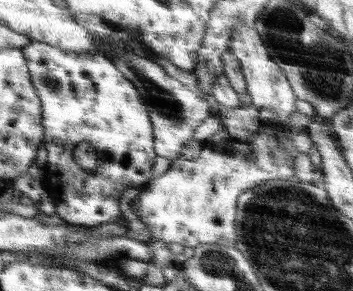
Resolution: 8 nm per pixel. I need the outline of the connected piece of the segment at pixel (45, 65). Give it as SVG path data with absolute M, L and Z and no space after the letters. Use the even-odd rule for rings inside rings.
M38 41L21 49L28 53L27 65L32 65L31 81L36 81L36 89L44 93L44 146L48 152L48 161L43 171L46 175L43 189L50 193L50 199L55 203L54 219L88 227L120 221L122 213L118 205L122 193L130 187L146 185L152 179L151 170L157 156L150 110L143 102L139 89L98 51L75 53ZM82 141L92 145L96 151L98 167L95 171L85 171L73 161L73 149Z

